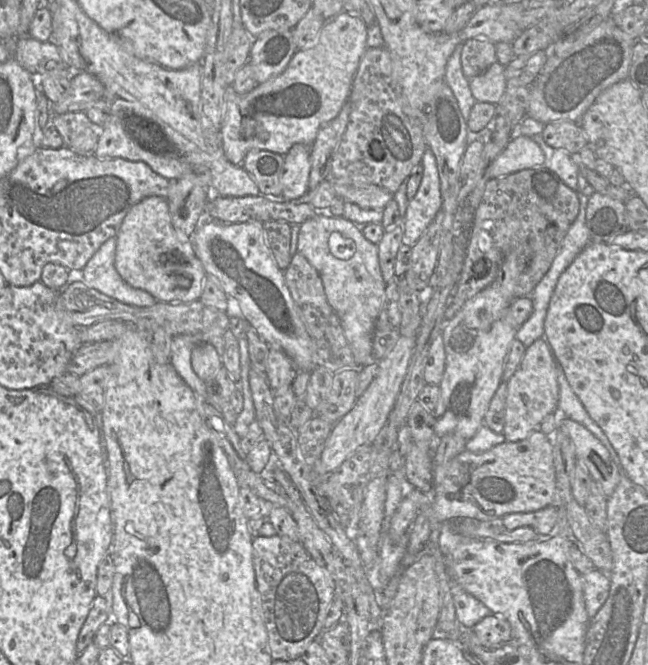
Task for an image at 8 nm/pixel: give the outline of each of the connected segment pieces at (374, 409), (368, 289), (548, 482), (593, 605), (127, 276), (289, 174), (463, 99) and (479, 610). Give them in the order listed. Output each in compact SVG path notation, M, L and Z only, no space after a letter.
M401 336L392 351L377 362L377 374L366 391L357 398L353 408L333 425L321 456L313 467L315 473L320 476L329 475L361 446L373 443L380 430L388 422L389 415L395 406L408 371L415 342L415 336Z
M316 213L300 225L297 253L303 255L319 273L327 301L338 315L346 340L352 350L357 365L365 366L376 363L372 361L372 341L376 320L385 301L385 287L377 245L369 242L363 235L362 228L343 216L334 217L328 213Z
M535 429L527 438L518 442L504 441L482 453L464 450L443 466L437 466L433 474L434 499L427 510L420 511L411 523L407 552L402 560L402 569L416 562L429 539L431 530L440 528L444 522L454 522L462 518L474 518L488 522L511 513L534 512L543 509L554 500L556 486L554 449L550 438Z
M596 568L580 575L586 611L589 618L592 619L607 600L610 579L607 574Z
M150 196L133 205L116 240L115 268L130 286L147 291L159 302L191 303L200 298L207 274L191 239L183 238L173 226L166 198Z
M295 144L284 155L281 197L287 202L298 200L309 192L310 148L311 145Z
M458 44L448 59L446 64L445 82L451 88L455 98L457 99L461 113L467 121L469 119L471 109L477 101L470 90L469 79L464 76L462 71L462 48L463 44Z
M451 579L450 591L455 607L455 617L460 625L472 628L483 618L492 614L483 603Z

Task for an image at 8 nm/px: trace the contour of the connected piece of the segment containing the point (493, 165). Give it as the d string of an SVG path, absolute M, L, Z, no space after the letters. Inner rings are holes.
M517 135L510 139L504 150L487 166L486 179L542 166L544 162L545 156L538 144L531 137Z

